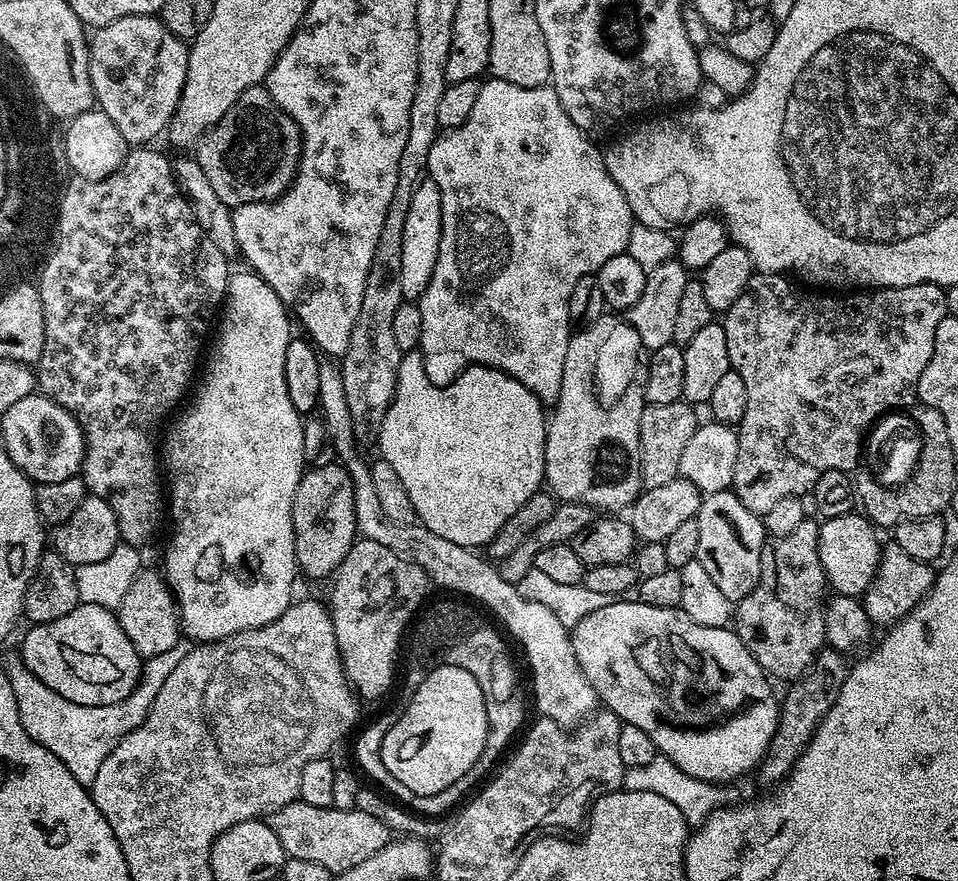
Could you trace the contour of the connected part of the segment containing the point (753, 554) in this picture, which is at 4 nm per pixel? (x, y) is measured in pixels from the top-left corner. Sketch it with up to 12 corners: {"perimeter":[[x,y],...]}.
{"perimeter":[[735,492],[701,499],[698,554],[722,594],[746,598],[762,570],[763,519]]}

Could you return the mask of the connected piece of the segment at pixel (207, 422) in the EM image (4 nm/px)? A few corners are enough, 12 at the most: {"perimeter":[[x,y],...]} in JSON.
{"perimeter":[[228,278],[162,440],[192,642],[274,622],[306,471],[289,309]]}

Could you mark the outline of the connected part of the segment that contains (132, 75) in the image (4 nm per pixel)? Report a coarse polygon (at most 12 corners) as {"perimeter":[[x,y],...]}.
{"perimeter":[[159,15],[91,33],[99,111],[129,146],[163,133],[189,45]]}

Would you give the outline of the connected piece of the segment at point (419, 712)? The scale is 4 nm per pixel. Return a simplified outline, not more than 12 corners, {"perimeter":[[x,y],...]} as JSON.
{"perimeter":[[439,665],[380,755],[413,796],[456,788],[486,746],[484,687]]}

